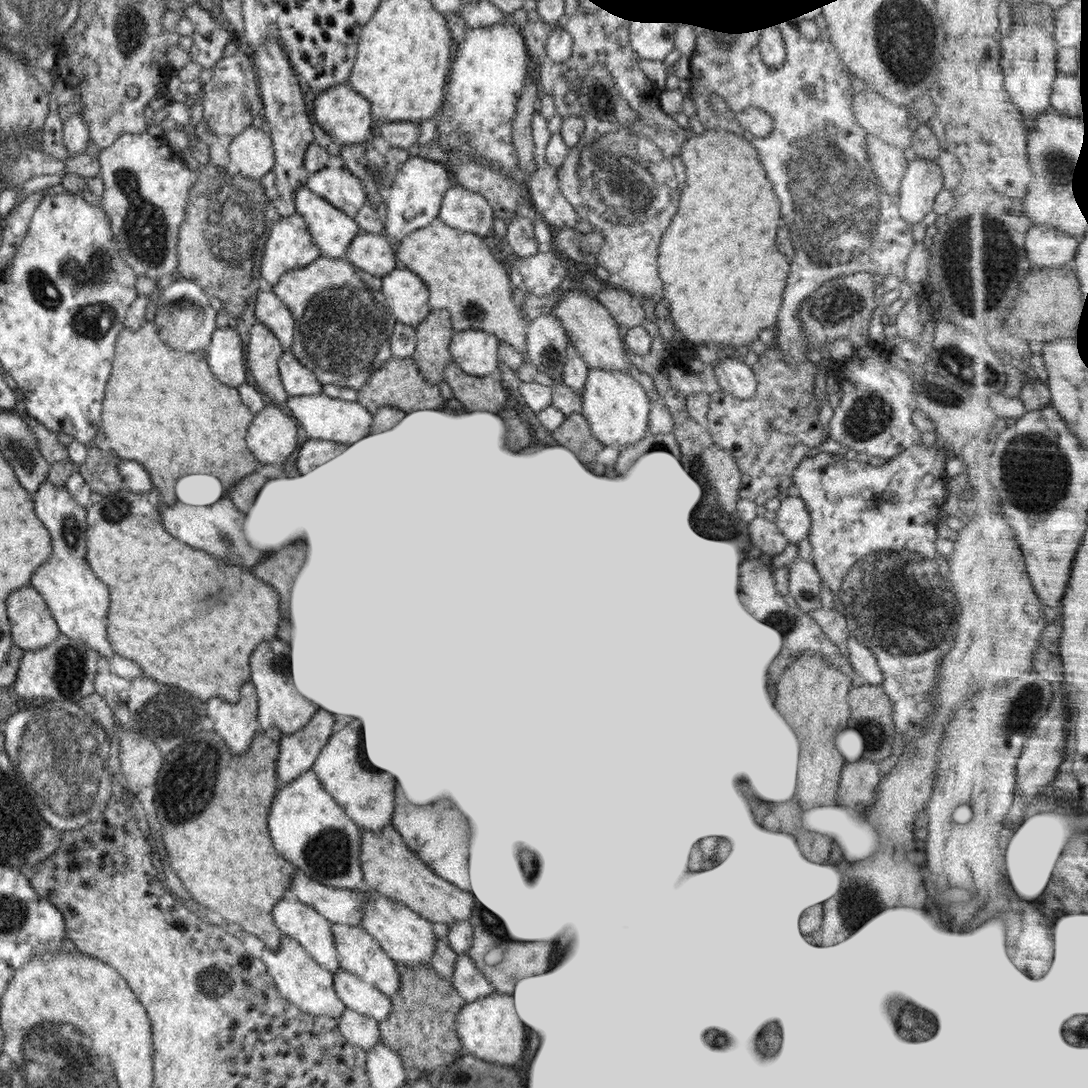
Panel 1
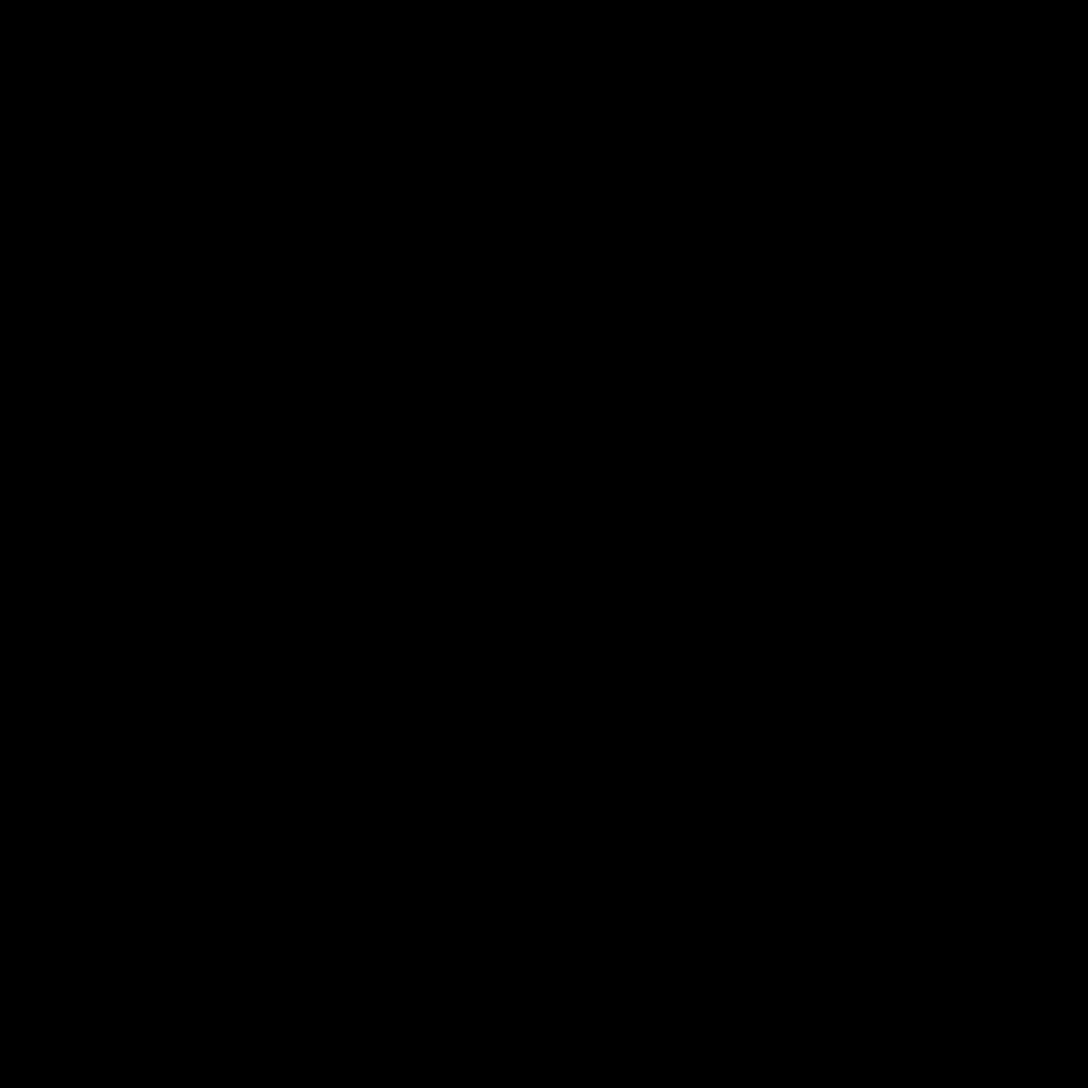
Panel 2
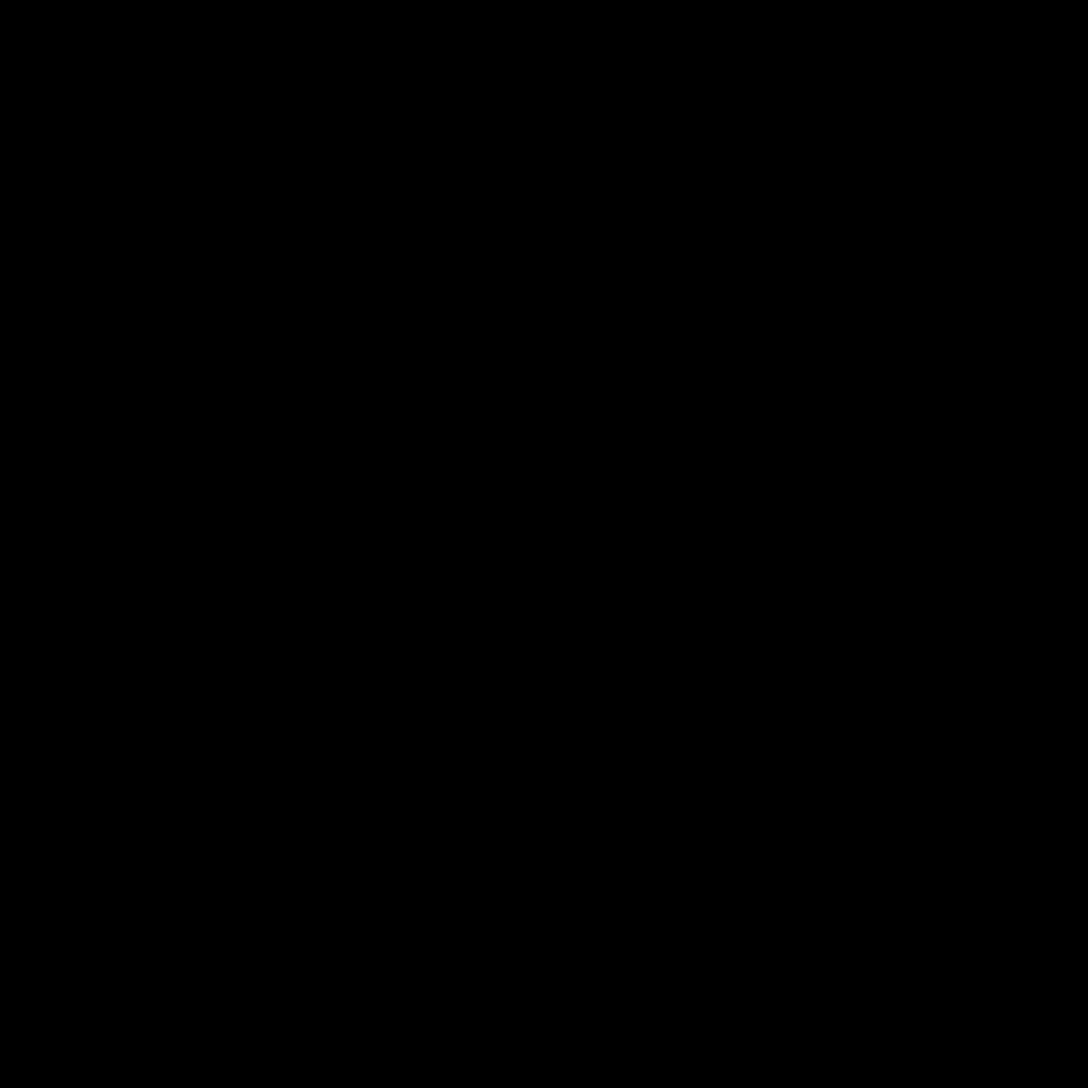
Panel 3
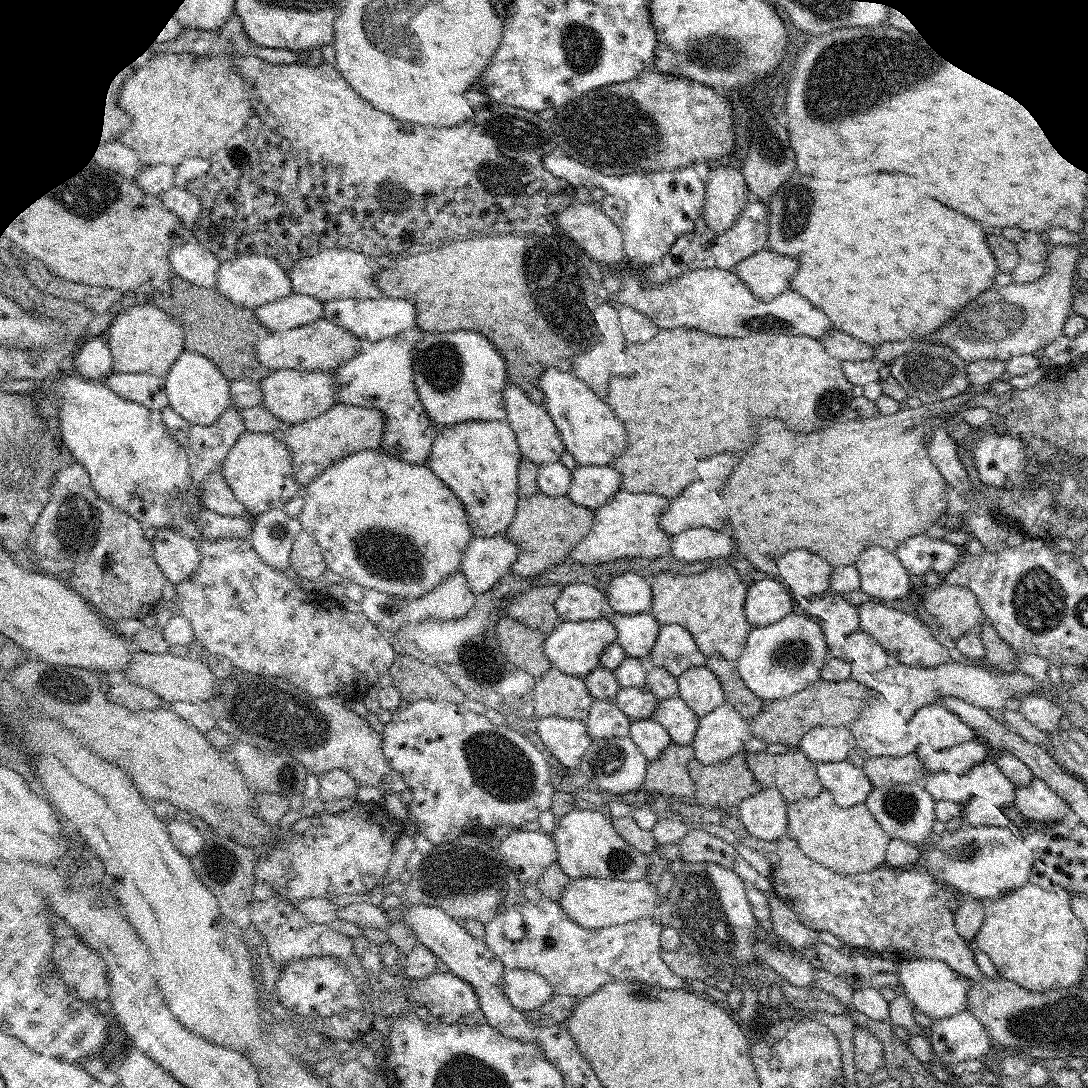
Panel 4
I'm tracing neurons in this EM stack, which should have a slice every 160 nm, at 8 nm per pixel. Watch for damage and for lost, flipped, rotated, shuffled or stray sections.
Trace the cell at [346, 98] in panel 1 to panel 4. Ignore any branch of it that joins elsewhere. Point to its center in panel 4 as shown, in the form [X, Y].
[986, 862]

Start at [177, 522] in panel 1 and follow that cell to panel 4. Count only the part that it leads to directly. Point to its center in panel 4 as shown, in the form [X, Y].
[709, 504]

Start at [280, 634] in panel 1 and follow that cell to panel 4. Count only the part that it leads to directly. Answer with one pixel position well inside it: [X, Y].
[592, 486]

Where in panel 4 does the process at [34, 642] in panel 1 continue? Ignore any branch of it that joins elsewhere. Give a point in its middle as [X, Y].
[767, 274]

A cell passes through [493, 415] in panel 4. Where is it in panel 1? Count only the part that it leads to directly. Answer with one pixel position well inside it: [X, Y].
[308, 828]

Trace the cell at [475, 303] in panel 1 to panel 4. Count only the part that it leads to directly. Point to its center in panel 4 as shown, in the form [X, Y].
[849, 841]

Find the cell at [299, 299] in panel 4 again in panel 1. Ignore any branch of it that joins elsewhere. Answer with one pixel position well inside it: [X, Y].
[357, 996]

